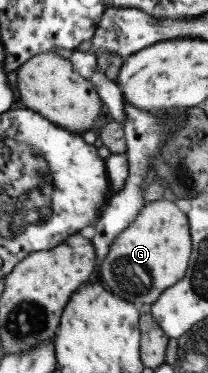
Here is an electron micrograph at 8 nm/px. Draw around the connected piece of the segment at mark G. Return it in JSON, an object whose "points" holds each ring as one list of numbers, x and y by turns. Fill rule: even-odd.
{"points":[[162,198,145,203,137,219,111,241,109,255,99,265,99,275,109,291,139,308,143,303,153,303,157,295,177,283,189,263,190,235,186,215,175,207,173,200]]}

